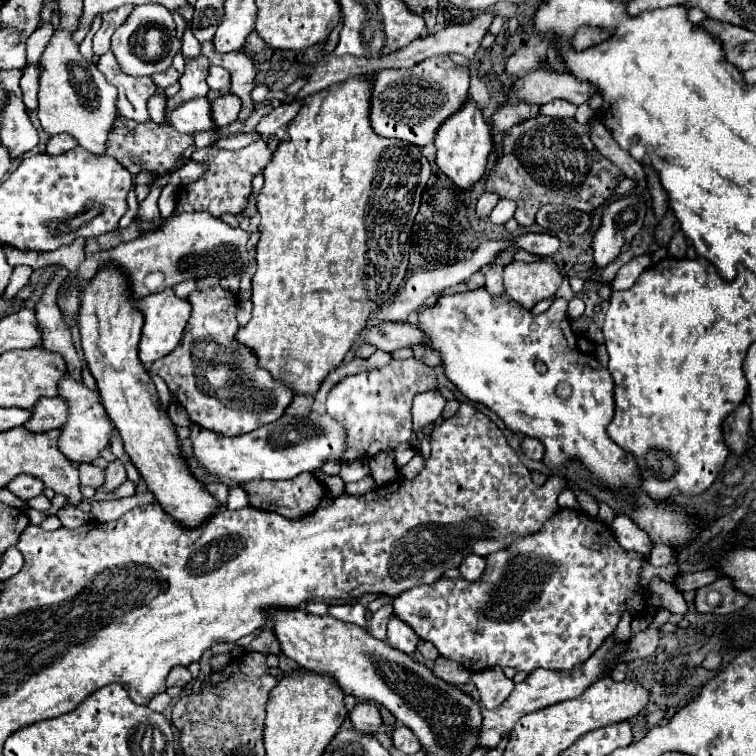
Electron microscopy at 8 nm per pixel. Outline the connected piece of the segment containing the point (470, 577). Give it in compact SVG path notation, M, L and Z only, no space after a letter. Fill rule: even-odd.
M476 554L466 556L466 560L460 564L458 570L460 570L462 578L466 578L468 582L476 582L484 572L484 558L476 556Z

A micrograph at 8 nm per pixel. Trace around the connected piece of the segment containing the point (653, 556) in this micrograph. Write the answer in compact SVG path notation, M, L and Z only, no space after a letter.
M655 544L649 555L650 563L655 566L665 566L677 560L677 552L664 544Z

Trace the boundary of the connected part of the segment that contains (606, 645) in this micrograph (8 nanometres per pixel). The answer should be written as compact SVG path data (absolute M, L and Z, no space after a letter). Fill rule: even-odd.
M614 634L602 642L602 646L586 660L582 662L580 666L568 670L568 672L556 672L556 670L544 670L544 668L538 668L534 670L532 674L528 674L528 678L520 684L514 686L512 694L508 696L508 700L498 708L498 710L486 710L484 708L484 722L482 722L482 730L480 730L480 746L488 746L488 748L496 748L500 744L500 740L510 734L510 730L514 730L516 722L526 716L528 712L536 712L540 708L546 708L546 706L552 706L552 704L558 704L562 700L570 700L570 698L576 698L580 696L592 682L608 676L614 668L616 668L616 662L618 662L618 656L624 654L628 642L618 642L614 638Z

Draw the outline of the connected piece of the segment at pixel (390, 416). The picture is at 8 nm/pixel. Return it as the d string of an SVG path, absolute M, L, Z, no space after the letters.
M416 358L392 360L378 370L360 372L342 378L326 400L326 412L344 426L346 448L342 460L368 460L382 450L394 450L398 444L412 438L412 398L426 390L436 390L436 374L430 366L420 364Z

